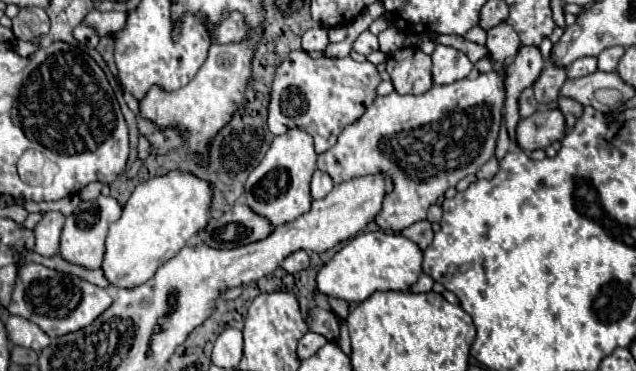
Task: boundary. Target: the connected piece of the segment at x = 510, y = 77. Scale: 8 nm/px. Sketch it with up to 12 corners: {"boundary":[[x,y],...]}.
{"boundary":[[520,46],[504,72],[508,134],[520,122],[518,96],[544,68],[538,48]]}

